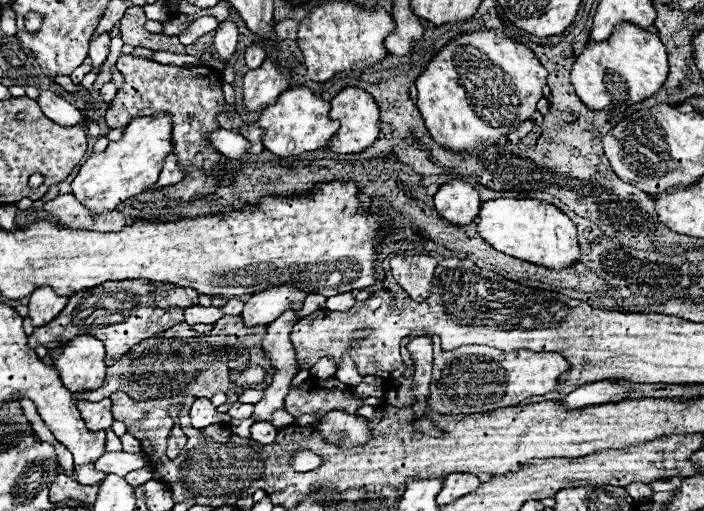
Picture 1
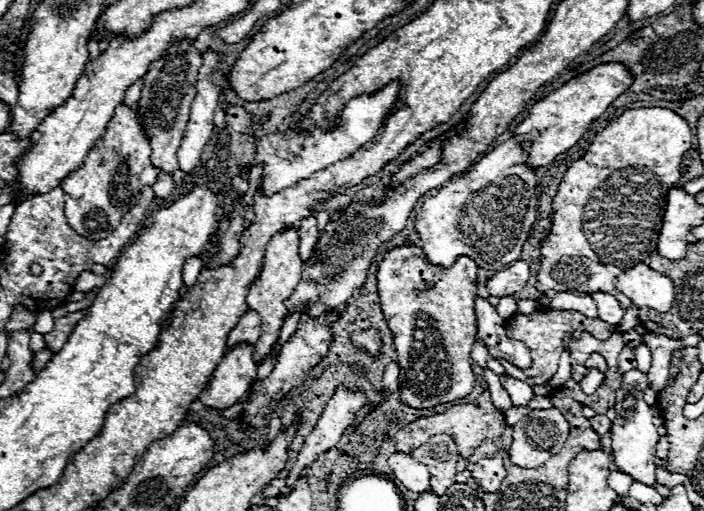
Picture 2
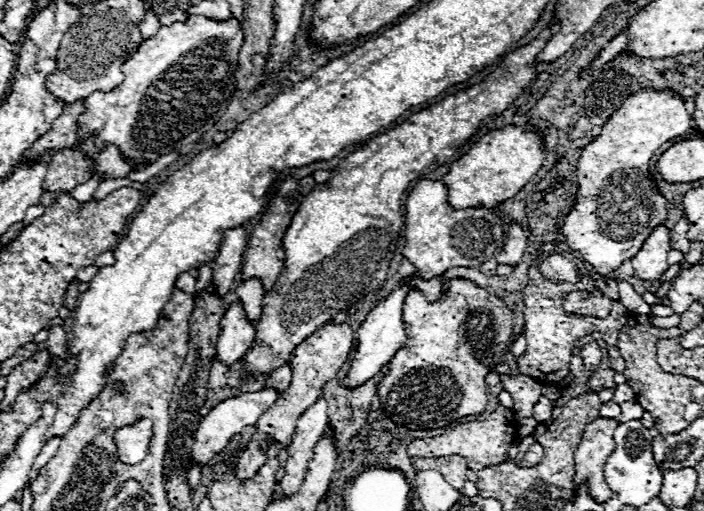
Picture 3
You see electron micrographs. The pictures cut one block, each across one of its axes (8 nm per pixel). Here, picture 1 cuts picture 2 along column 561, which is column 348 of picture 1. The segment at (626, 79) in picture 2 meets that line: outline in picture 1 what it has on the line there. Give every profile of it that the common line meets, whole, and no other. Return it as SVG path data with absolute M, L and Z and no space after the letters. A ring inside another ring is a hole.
M344 88L338 96L332 98L332 120L340 120L340 130L330 138L328 148L338 154L358 154L366 148L370 148L380 134L380 114L378 106L372 100L372 96L360 88Z

